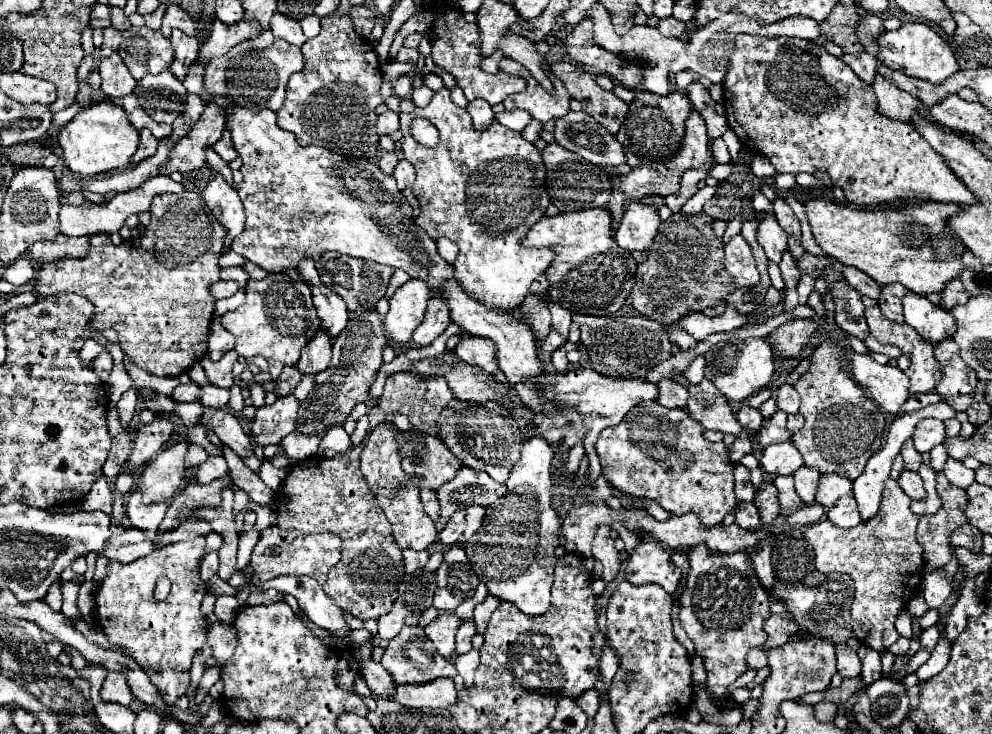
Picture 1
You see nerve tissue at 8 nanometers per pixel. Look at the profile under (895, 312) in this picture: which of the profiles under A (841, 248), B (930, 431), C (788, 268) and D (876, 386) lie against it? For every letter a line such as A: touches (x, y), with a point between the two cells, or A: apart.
A: touches (899, 283)
B: apart
C: apart
D: apart

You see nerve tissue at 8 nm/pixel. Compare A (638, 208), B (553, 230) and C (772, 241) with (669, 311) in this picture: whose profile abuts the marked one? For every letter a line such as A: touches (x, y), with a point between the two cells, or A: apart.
A: touches (651, 242)
B: touches (634, 275)
C: apart

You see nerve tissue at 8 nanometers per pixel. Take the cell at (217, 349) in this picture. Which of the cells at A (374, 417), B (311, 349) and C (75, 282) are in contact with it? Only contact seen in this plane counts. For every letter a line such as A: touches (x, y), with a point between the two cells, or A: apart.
A: apart
B: apart
C: touches (208, 335)

